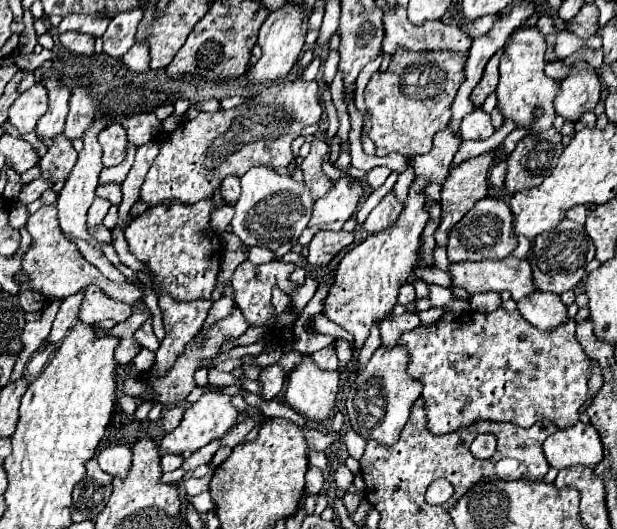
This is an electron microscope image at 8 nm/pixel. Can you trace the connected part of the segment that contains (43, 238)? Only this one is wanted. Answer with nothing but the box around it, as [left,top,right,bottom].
[20,205,142,303]

